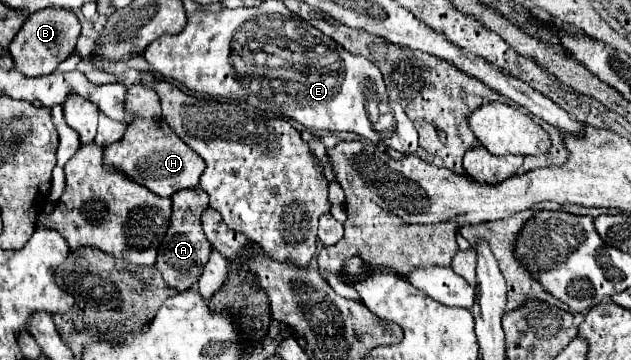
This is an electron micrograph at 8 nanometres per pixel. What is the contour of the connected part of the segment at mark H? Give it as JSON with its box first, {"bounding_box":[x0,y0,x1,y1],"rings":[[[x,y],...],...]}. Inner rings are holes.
{"bounding_box":[103,118,205,196],"rings":[[[137,118],[131,122],[119,142],[113,142],[103,148],[103,166],[115,168],[125,174],[131,182],[145,186],[153,194],[173,196],[183,188],[195,188],[199,176],[205,170],[205,162],[195,154],[175,132],[163,122],[163,118]]]}

